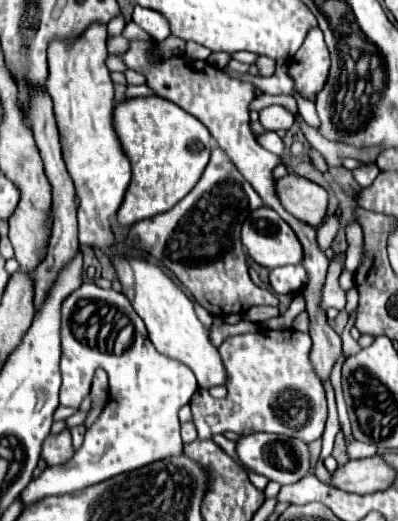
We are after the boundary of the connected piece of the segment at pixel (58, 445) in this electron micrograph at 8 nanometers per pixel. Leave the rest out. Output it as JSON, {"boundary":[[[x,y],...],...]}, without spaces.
{"boundary":[[[64,429],[58,435],[48,435],[42,443],[42,459],[48,467],[52,465],[62,465],[66,461],[70,461],[74,455],[74,447],[72,447],[72,437],[70,431]]]}

